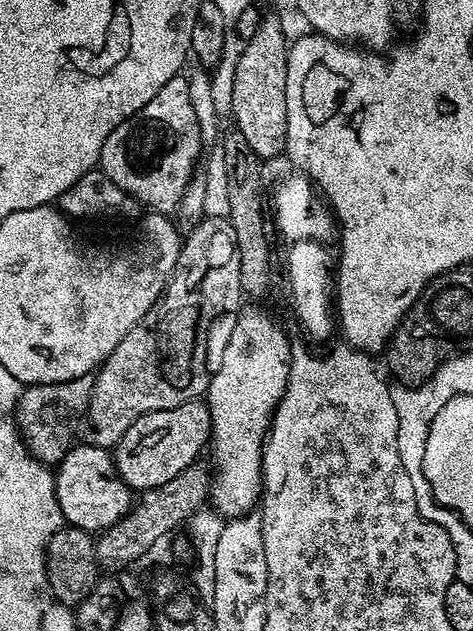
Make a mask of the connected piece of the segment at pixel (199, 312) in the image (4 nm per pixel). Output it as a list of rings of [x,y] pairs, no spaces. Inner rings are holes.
[[[210,217],[198,221],[189,229],[182,242],[182,249],[174,267],[174,273],[166,284],[158,301],[120,338],[120,346],[112,350],[112,354],[94,376],[94,389],[90,399],[88,427],[84,432],[85,443],[94,444],[98,448],[113,449],[115,444],[124,438],[124,430],[132,426],[144,414],[152,414],[160,410],[172,410],[189,400],[205,397],[206,388],[212,375],[211,365],[206,365],[206,347],[210,344],[210,323],[221,312],[230,312],[241,300],[244,300],[242,283],[240,282],[240,254],[236,242],[236,230],[232,230],[227,217]]]

